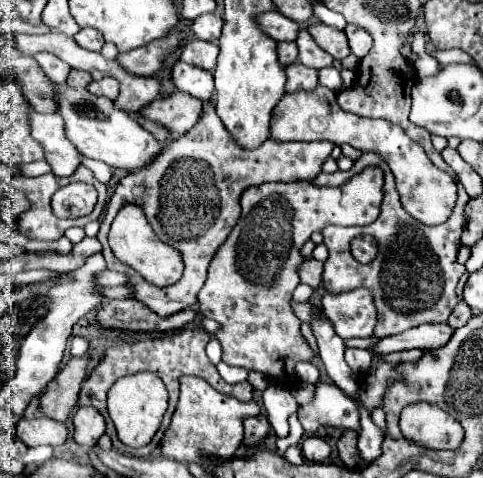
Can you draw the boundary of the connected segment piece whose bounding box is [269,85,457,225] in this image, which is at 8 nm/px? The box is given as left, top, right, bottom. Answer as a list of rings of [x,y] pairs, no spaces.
[[[317,87],[313,91],[297,91],[297,93],[287,93],[279,105],[273,109],[273,119],[271,119],[271,135],[273,141],[317,141],[317,139],[329,139],[335,145],[351,145],[363,153],[377,153],[385,159],[389,169],[395,175],[397,191],[401,193],[401,203],[405,209],[421,223],[427,225],[437,225],[445,223],[453,207],[457,203],[457,183],[455,179],[437,169],[427,157],[425,151],[411,141],[401,127],[385,121],[385,119],[369,119],[361,117],[349,111],[343,111],[337,103],[337,93],[327,89],[327,87]]]

